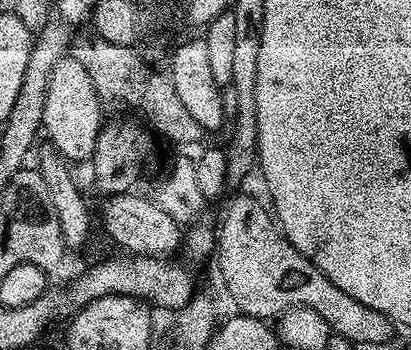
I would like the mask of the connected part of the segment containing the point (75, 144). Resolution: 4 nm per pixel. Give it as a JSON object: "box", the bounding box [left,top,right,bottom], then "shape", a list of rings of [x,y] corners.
{"box":[42,59,103,162],"shape":[[[73,59],[61,60],[51,71],[46,106],[43,107],[42,125],[44,135],[49,135],[48,143],[70,162],[92,161],[93,151],[103,127],[101,111],[103,105],[87,71]]]}

